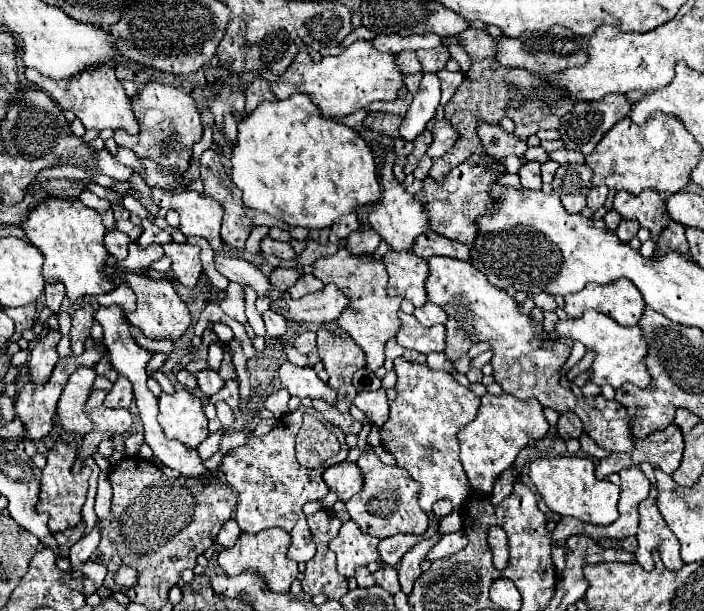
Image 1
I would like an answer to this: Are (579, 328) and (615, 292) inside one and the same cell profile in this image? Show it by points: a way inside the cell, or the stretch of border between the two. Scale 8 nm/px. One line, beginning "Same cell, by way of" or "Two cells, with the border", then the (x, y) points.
Two cells, with the border (570, 319), (582, 318), (582, 315), (587, 310), (596, 310), (626, 327), (639, 324)

